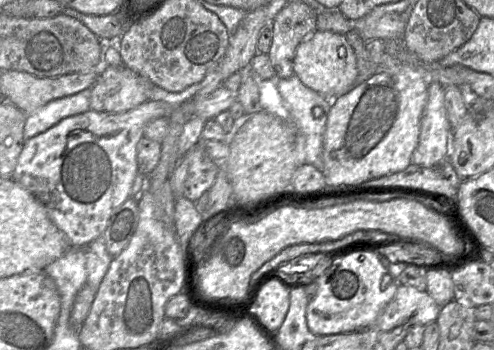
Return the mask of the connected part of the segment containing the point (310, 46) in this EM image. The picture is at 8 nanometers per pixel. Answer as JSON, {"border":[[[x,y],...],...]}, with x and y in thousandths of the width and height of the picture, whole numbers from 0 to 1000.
{"border":[[[638,89],[601,134],[595,163],[595,211],[630,257],[660,280],[682,280],[723,237],[723,177],[700,103],[670,89]]]}

